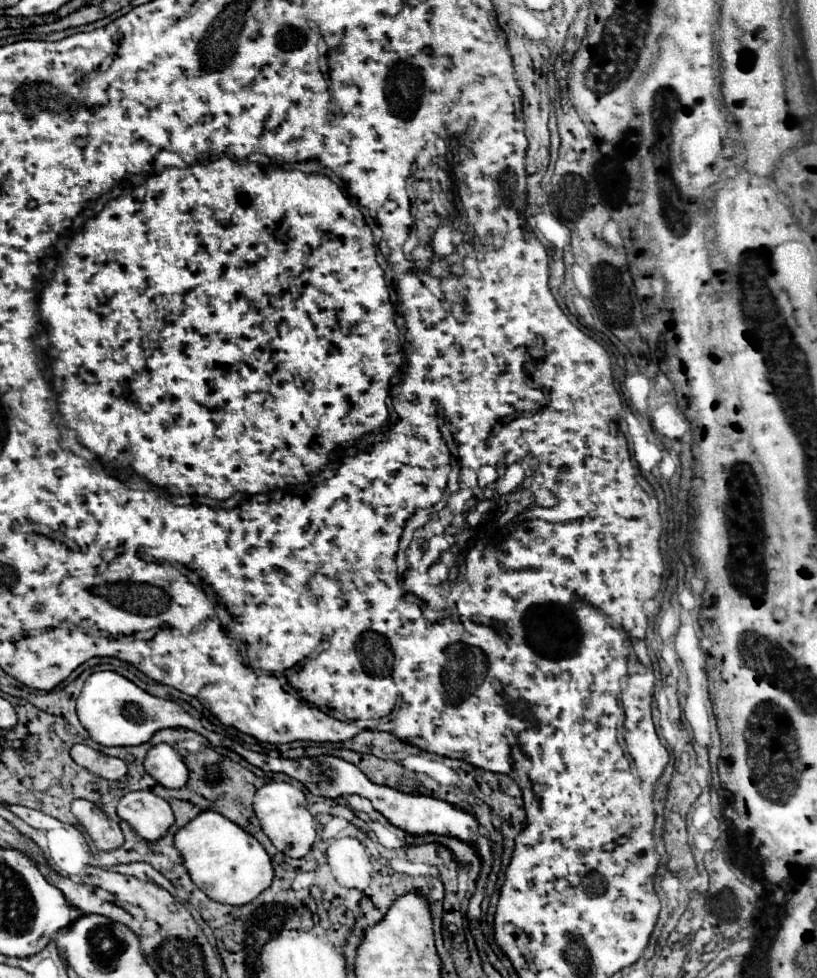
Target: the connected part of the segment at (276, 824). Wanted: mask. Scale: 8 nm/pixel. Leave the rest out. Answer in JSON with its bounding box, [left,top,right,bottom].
[254,783,316,857]

